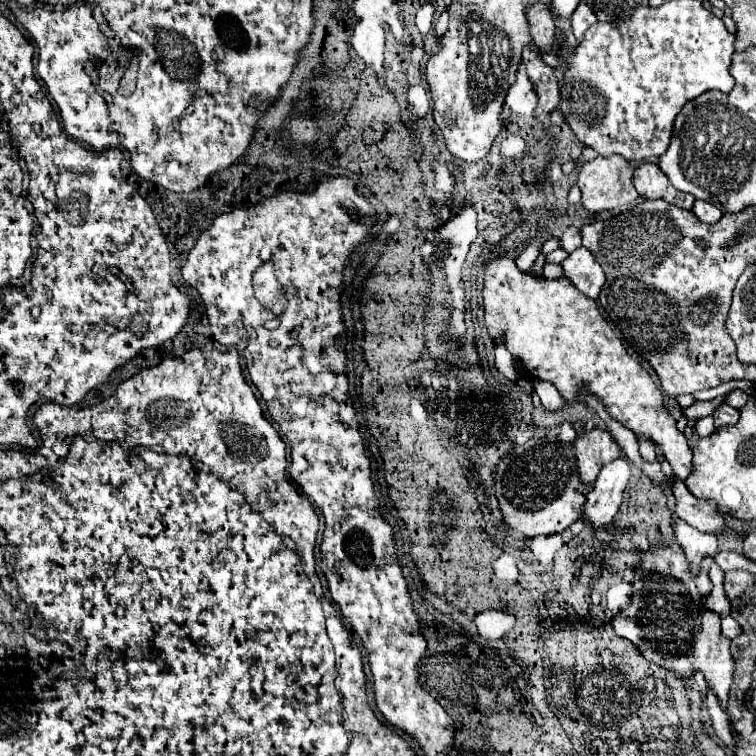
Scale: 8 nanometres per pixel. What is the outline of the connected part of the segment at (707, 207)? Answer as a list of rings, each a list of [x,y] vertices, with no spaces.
[[[695,200],[693,214],[695,214],[701,222],[705,222],[705,224],[715,224],[715,222],[719,222],[719,218],[723,216],[723,212],[719,212],[719,208],[711,206],[709,202],[701,202],[701,200]]]

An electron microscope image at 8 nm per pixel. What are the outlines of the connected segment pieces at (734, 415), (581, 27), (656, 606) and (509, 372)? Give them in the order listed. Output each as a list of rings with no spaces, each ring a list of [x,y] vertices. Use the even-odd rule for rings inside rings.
[[[721,404],[721,406],[715,410],[713,418],[715,418],[715,428],[727,426],[727,424],[735,424],[735,422],[739,420],[739,410],[735,410],[735,408],[729,406],[729,404]]]
[[[581,2],[575,10],[575,14],[571,16],[571,26],[573,26],[573,34],[577,40],[583,40],[585,30],[597,22],[595,12],[591,10],[591,6],[587,6],[587,2]]]
[[[671,538],[669,546],[663,542],[661,546],[651,548],[645,554],[645,560],[641,560],[641,570],[635,572],[633,604],[615,616],[611,626],[619,638],[633,642],[645,660],[669,668],[679,678],[701,672],[707,682],[711,682],[721,708],[727,712],[727,694],[733,676],[729,640],[721,636],[721,618],[701,604],[701,598],[713,588],[707,576],[711,564],[713,558],[705,558],[699,576],[691,578],[687,574],[687,560],[675,538]]]
[[[495,344],[495,368],[501,376],[505,376],[507,380],[511,382],[517,382],[519,376],[517,376],[517,370],[515,370],[515,362],[513,362],[513,356],[507,352],[505,344]]]

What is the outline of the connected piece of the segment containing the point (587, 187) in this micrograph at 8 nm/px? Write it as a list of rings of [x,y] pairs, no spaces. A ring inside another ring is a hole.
[[[597,156],[591,162],[585,162],[579,166],[579,178],[577,178],[577,186],[583,194],[581,198],[581,206],[589,212],[603,212],[603,210],[611,210],[611,208],[619,208],[623,204],[633,202],[635,198],[639,198],[635,186],[633,186],[633,168],[627,160],[623,160],[621,156]]]

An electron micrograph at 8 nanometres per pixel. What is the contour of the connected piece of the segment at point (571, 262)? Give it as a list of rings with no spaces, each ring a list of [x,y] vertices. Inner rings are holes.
[[[579,248],[571,252],[571,256],[563,262],[563,270],[565,270],[565,276],[571,280],[571,284],[581,294],[593,300],[599,298],[599,292],[605,284],[605,272],[589,250]]]

